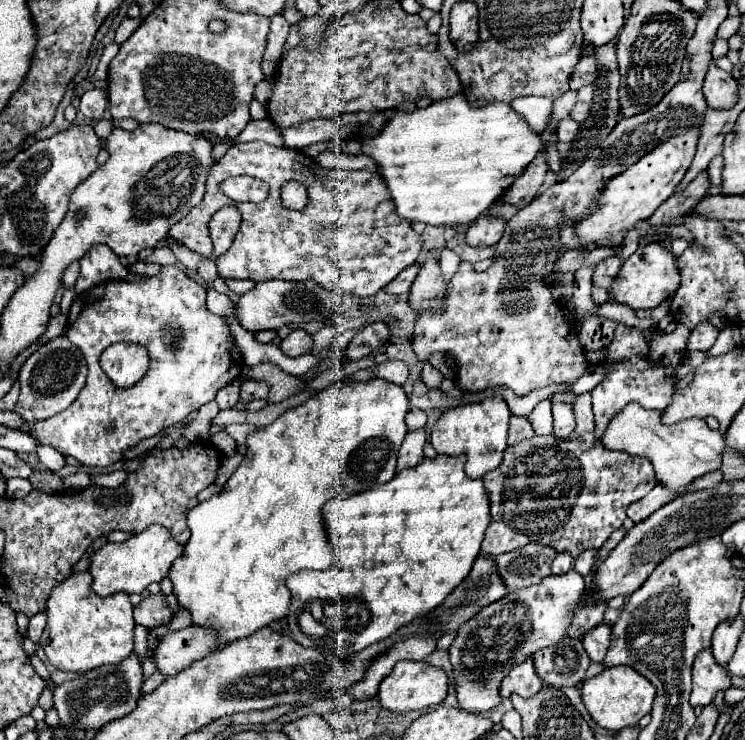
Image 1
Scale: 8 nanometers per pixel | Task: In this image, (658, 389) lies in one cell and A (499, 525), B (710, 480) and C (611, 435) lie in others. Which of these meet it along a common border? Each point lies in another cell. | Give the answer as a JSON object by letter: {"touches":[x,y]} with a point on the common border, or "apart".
{"A":{"touches":[593,420]},"B":"apart","C":{"touches":[621,409]}}

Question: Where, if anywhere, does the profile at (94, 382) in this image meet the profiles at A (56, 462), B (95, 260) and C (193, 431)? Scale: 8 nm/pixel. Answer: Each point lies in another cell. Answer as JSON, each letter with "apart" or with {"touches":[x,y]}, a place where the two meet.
{"A":{"touches":[53,448]},"B":{"touches":[101,284]},"C":{"touches":[205,403]}}

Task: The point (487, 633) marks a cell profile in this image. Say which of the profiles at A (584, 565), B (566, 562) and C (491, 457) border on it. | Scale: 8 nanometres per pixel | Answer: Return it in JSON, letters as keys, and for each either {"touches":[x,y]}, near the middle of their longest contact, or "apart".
{"A":{"touches":[579,573]},"B":{"touches":[561,573]},"C":"apart"}

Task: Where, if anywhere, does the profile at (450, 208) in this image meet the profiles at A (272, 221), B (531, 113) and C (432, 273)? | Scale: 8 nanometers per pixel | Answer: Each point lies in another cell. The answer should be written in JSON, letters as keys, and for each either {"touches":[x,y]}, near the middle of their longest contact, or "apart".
{"A":{"touches":[392,200]},"B":{"touches":[524,119]},"C":"apart"}

